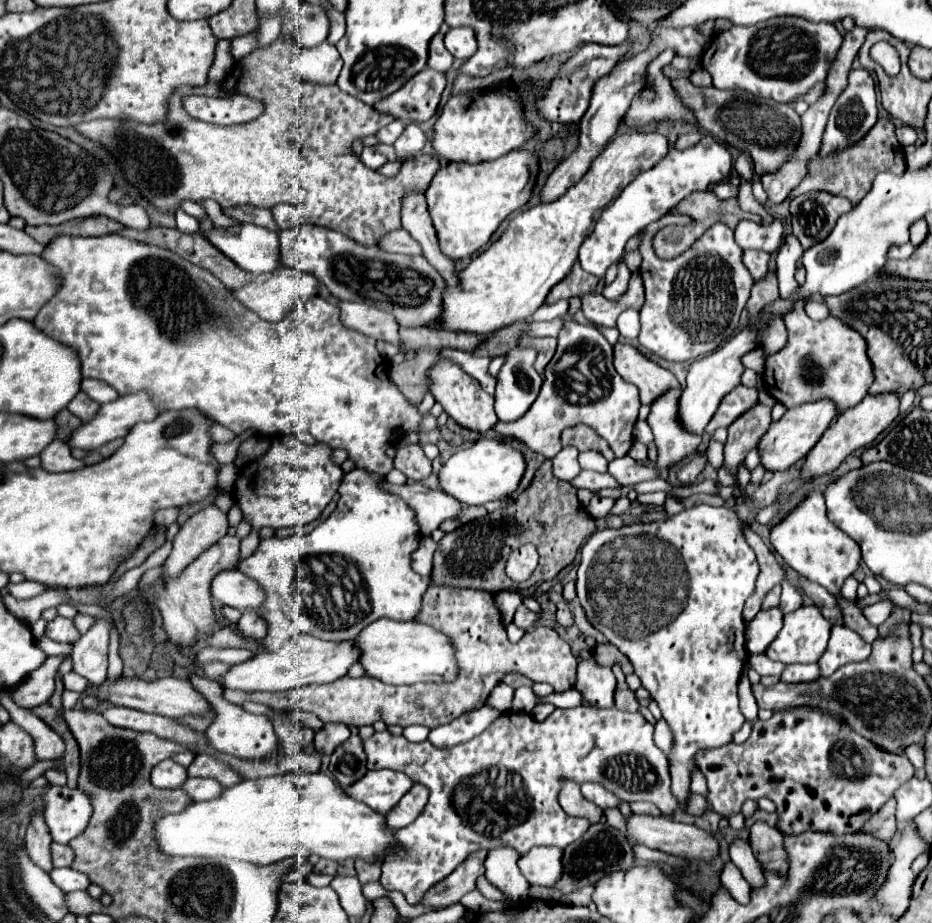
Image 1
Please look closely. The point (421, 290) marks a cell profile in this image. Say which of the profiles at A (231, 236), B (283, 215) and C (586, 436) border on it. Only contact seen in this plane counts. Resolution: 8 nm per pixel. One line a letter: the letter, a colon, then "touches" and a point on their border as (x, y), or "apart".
A: touches (278, 249)
B: touches (292, 228)
C: apart

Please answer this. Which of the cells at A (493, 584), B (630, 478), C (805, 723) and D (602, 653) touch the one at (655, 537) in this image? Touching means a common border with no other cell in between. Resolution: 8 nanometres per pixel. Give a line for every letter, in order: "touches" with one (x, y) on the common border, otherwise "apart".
A: touches (585, 542)
B: apart
C: touches (709, 750)
D: touches (622, 655)

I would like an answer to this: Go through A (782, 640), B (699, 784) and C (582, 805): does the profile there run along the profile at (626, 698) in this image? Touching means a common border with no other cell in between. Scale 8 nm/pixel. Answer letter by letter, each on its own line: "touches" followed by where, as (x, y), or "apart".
A: apart
B: apart
C: apart

